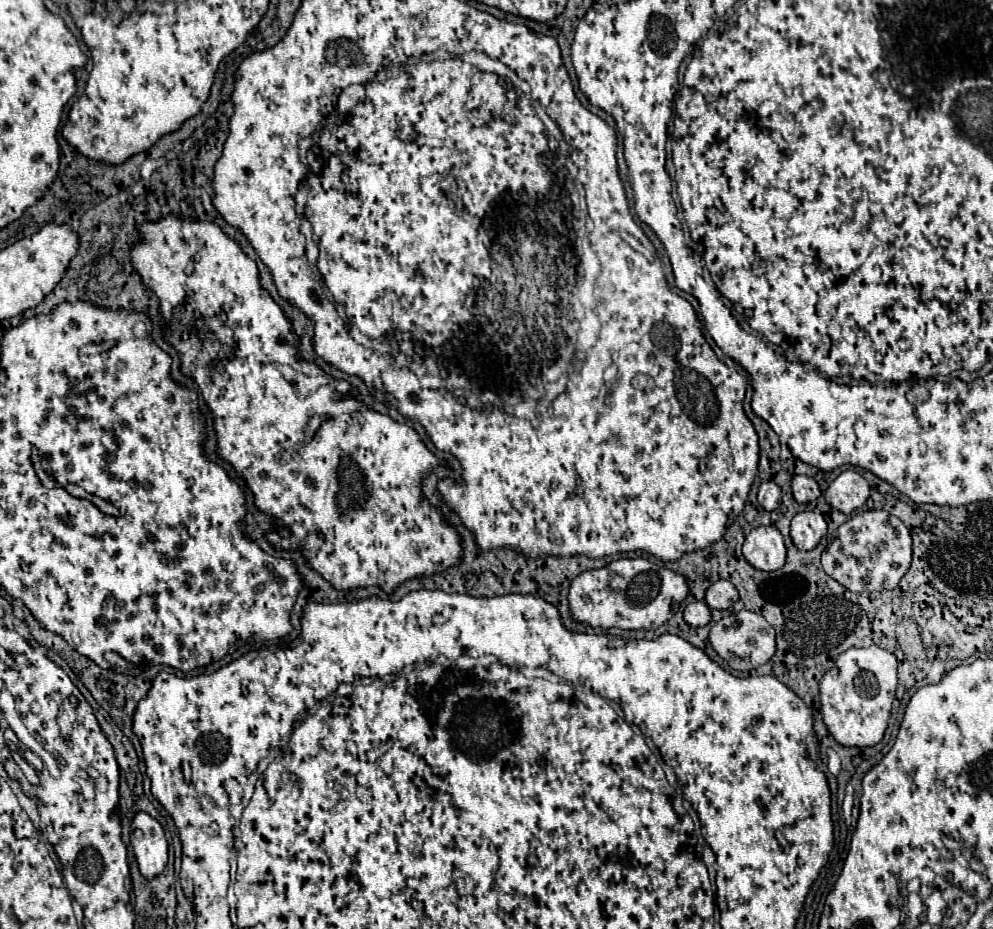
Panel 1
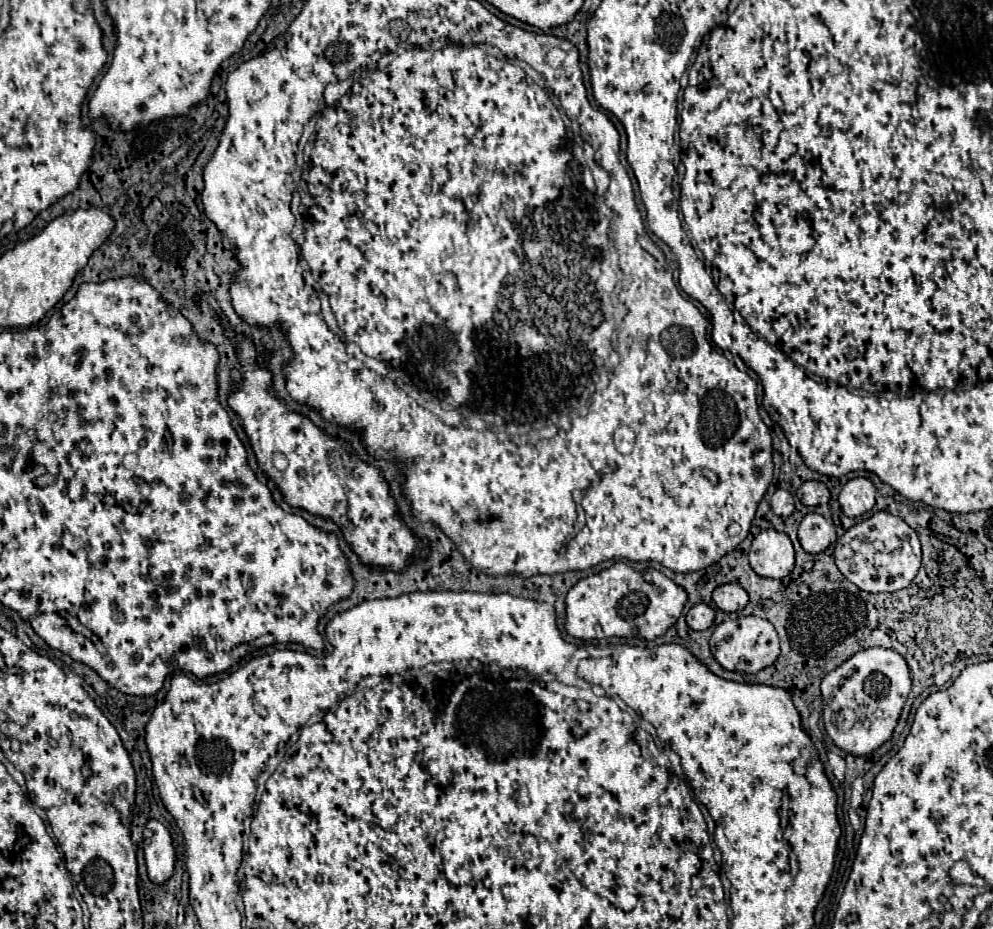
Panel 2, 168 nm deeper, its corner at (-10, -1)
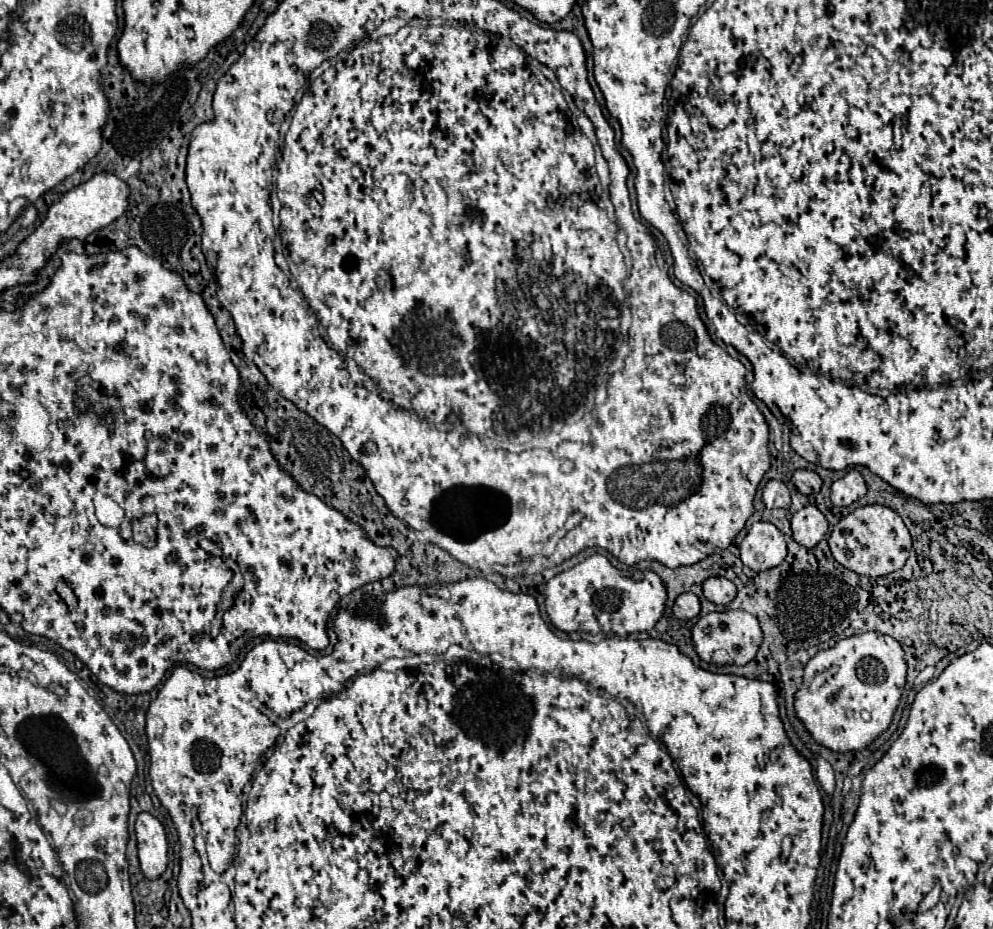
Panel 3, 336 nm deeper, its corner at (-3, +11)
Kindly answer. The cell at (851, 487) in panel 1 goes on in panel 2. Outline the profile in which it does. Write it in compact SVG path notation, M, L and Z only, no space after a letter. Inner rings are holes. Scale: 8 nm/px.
M851 478L841 494L839 494L839 504L845 516L861 516L869 512L875 506L875 486L869 478Z

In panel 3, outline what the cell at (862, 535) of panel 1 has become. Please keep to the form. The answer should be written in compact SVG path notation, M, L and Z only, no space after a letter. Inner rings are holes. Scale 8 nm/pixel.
M870 504L856 508L852 514L844 516L830 532L828 538L832 556L848 570L862 576L886 576L904 566L908 552L912 548L912 538L902 522L902 518L882 504Z

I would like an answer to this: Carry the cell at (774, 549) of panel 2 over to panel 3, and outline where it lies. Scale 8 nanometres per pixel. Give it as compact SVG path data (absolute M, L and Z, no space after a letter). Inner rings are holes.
M756 522L740 544L740 560L760 572L782 564L786 558L784 534L770 522Z

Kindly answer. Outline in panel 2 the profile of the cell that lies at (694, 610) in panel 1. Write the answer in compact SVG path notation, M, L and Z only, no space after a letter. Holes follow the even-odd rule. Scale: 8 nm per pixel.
M695 604L687 612L687 624L693 630L707 630L713 626L713 622L715 622L715 610L709 604Z

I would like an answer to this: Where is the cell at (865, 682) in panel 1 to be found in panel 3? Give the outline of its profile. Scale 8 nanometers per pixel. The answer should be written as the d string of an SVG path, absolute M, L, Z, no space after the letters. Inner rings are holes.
M864 632L844 640L838 640L828 650L818 652L810 662L804 666L802 686L794 694L794 710L796 718L804 724L808 734L814 738L816 744L830 748L832 752L852 752L862 750L870 742L874 742L892 722L892 716L900 704L902 690L906 684L906 660L902 646L886 634L878 632ZM862 662L862 680L858 678L858 664Z

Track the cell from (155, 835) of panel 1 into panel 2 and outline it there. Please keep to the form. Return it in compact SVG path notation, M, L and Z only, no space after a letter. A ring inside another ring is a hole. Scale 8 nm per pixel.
M149 820L145 824L143 836L145 836L143 850L145 850L149 878L155 884L163 884L171 878L175 868L175 850L173 850L171 834L161 822Z

